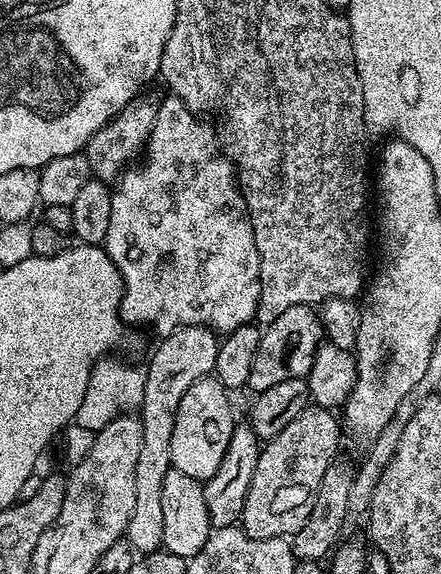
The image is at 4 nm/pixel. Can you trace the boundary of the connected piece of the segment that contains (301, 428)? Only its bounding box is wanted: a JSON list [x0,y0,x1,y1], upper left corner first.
[242,406,343,540]

